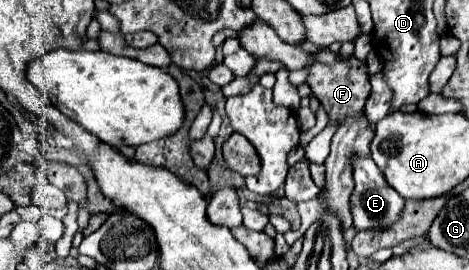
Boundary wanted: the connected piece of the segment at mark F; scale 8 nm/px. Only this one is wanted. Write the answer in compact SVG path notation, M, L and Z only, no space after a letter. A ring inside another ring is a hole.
M321 48L319 52L311 54L311 62L305 66L305 70L309 72L307 86L325 108L329 124L341 126L347 118L359 118L363 114L363 106L371 94L369 70L363 60L359 60L355 54L345 58L341 54L333 54L329 48Z

